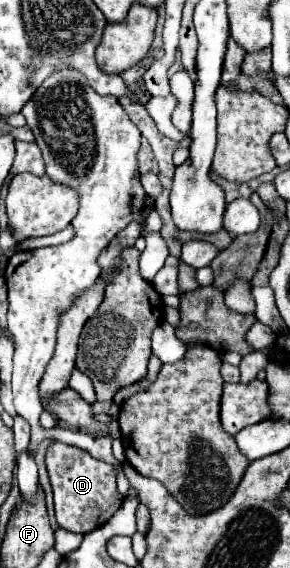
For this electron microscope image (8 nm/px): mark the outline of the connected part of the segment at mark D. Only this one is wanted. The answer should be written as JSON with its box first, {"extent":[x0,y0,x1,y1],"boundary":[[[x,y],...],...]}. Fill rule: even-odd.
{"extent":[46,442,122,534],"boundary":[[[52,442],[46,452],[46,466],[54,490],[56,522],[68,532],[88,534],[102,524],[106,524],[112,514],[122,504],[122,494],[116,486],[116,468],[102,460],[92,458],[88,452],[68,446],[62,442]]]}

